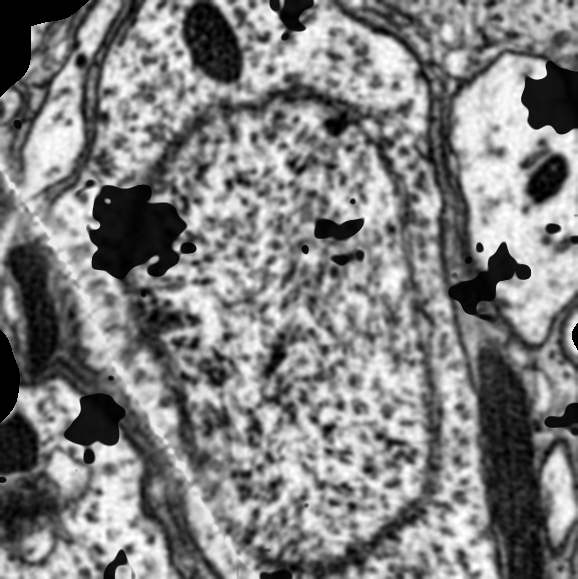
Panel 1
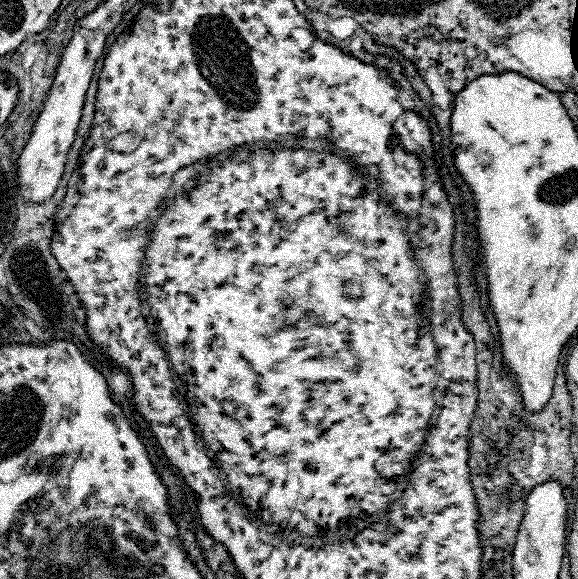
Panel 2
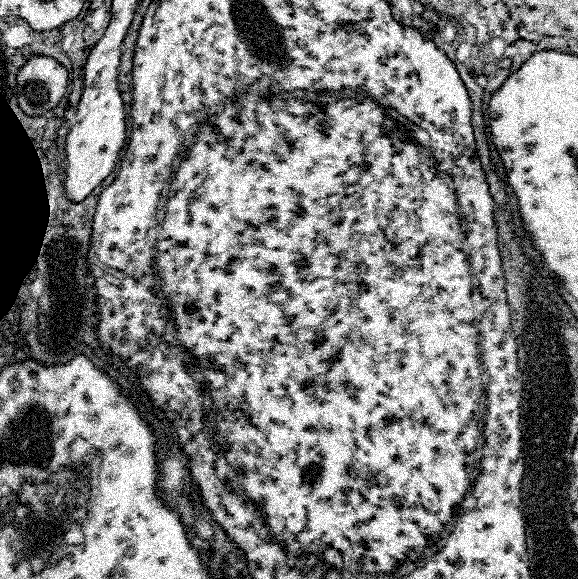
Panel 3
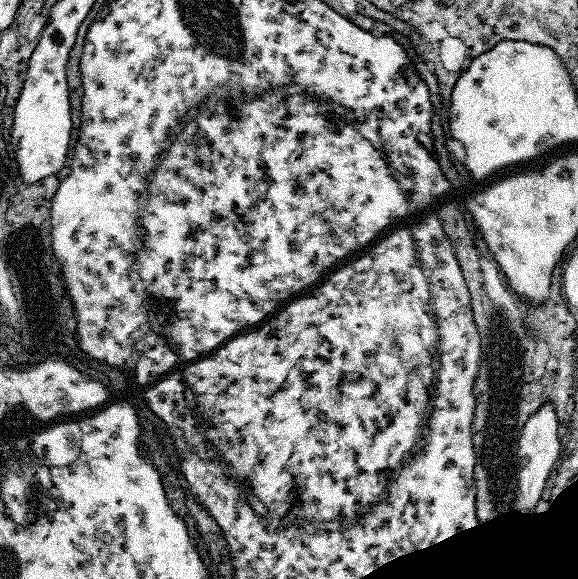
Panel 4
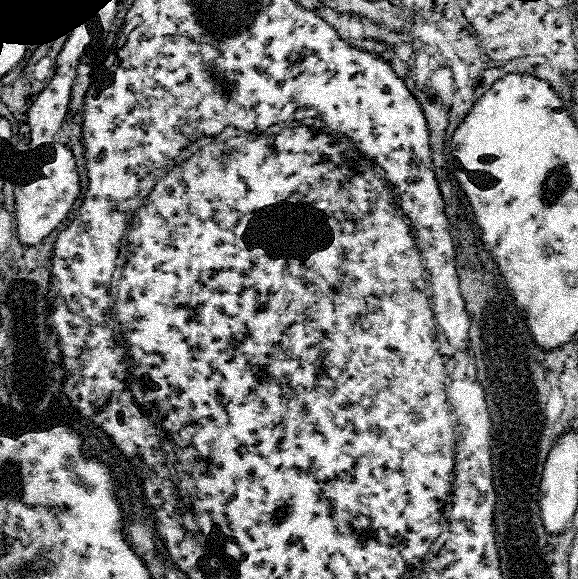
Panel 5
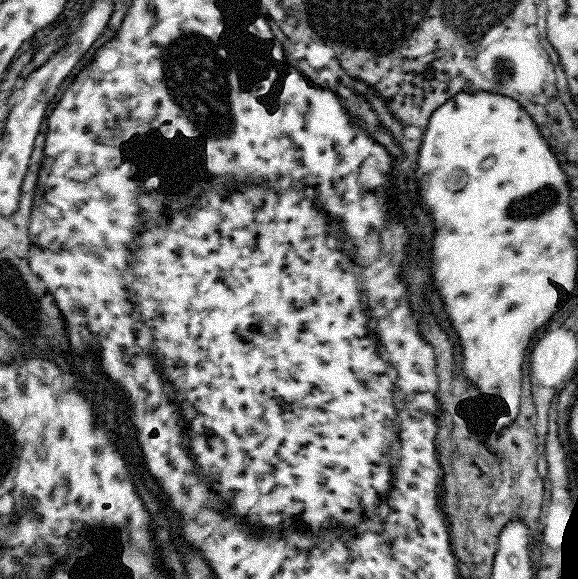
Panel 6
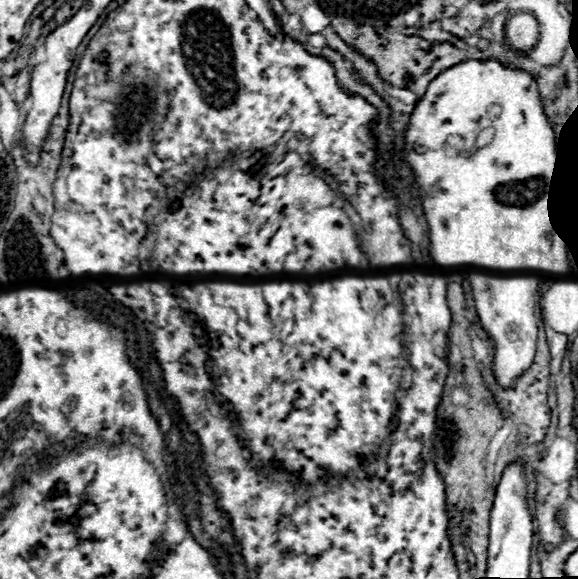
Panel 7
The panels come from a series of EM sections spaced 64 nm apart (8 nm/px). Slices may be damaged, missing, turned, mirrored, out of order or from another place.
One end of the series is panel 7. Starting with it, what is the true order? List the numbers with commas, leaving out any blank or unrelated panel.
7, 6, 2, 4, 1, 3, 5

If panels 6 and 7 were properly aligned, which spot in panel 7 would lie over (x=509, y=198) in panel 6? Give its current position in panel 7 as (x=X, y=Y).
(x=501, y=178)

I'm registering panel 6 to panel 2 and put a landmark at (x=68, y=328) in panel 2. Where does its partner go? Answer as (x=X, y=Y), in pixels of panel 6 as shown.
(x=45, y=350)

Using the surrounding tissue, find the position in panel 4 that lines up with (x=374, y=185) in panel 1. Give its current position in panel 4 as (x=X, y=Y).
(x=380, y=185)

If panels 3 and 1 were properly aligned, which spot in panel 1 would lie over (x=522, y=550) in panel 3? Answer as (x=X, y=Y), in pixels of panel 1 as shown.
(x=494, y=555)

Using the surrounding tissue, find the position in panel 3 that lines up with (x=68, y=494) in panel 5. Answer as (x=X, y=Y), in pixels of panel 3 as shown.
(x=93, y=453)

